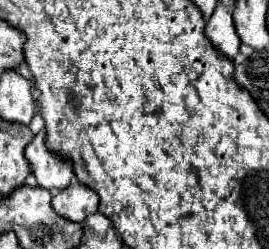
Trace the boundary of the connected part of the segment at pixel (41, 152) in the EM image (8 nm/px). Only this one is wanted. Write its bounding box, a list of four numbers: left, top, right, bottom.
[24,131,74,193]

